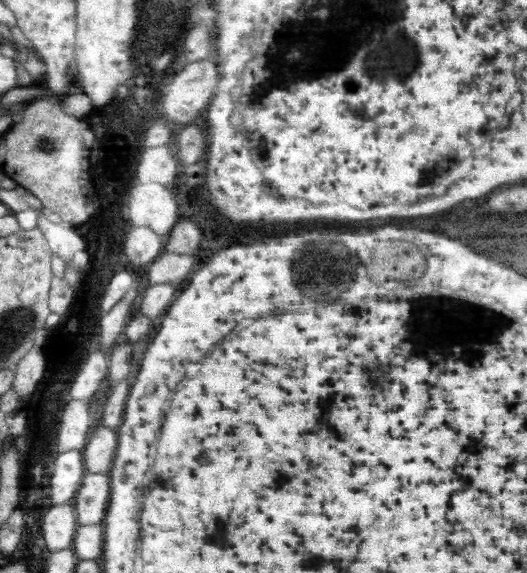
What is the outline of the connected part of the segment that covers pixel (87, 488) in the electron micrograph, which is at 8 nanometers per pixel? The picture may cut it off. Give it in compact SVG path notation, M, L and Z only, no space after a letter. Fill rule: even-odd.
M85 472L72 502L79 526L101 523L109 503L109 477Z

